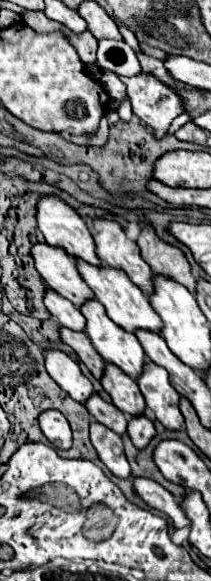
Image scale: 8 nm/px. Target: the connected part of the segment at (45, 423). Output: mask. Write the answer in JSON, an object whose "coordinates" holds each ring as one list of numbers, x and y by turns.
{"coordinates":[[47,409,39,415,39,425,43,435,57,447,57,449,69,449,71,447,71,427,63,413,57,409]]}

